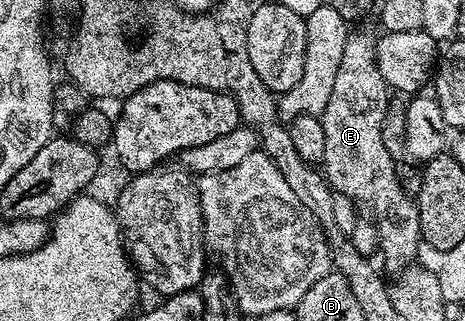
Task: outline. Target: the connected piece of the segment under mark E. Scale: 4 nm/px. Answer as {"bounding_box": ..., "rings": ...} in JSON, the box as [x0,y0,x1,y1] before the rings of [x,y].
{"bounding_box":[320,31,420,273],"rings":[[[349,31],[346,38],[346,50],[342,50],[342,63],[338,66],[338,74],[334,77],[334,91],[330,94],[330,102],[326,102],[326,110],[320,115],[323,133],[326,136],[326,150],[322,161],[324,179],[333,192],[341,192],[357,205],[369,208],[371,219],[376,225],[376,238],[379,255],[384,255],[384,264],[392,271],[399,273],[409,262],[417,259],[420,246],[420,210],[415,199],[404,193],[398,165],[386,154],[386,146],[382,143],[382,118],[386,118],[386,106],[390,99],[390,87],[383,80],[375,56],[377,37],[368,32]]]}

